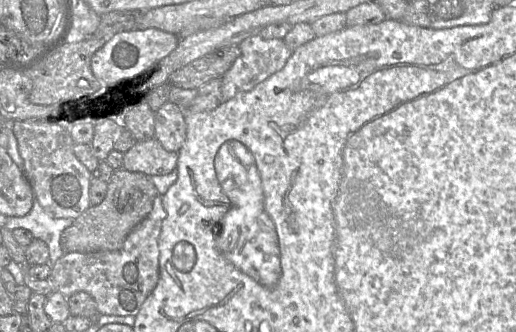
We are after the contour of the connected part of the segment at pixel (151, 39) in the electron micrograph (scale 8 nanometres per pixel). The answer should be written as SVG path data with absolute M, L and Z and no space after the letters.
M157 28L121 31L107 40L91 58L91 70L95 77L109 86L129 86L151 65L169 56L177 47L180 38L176 34Z

